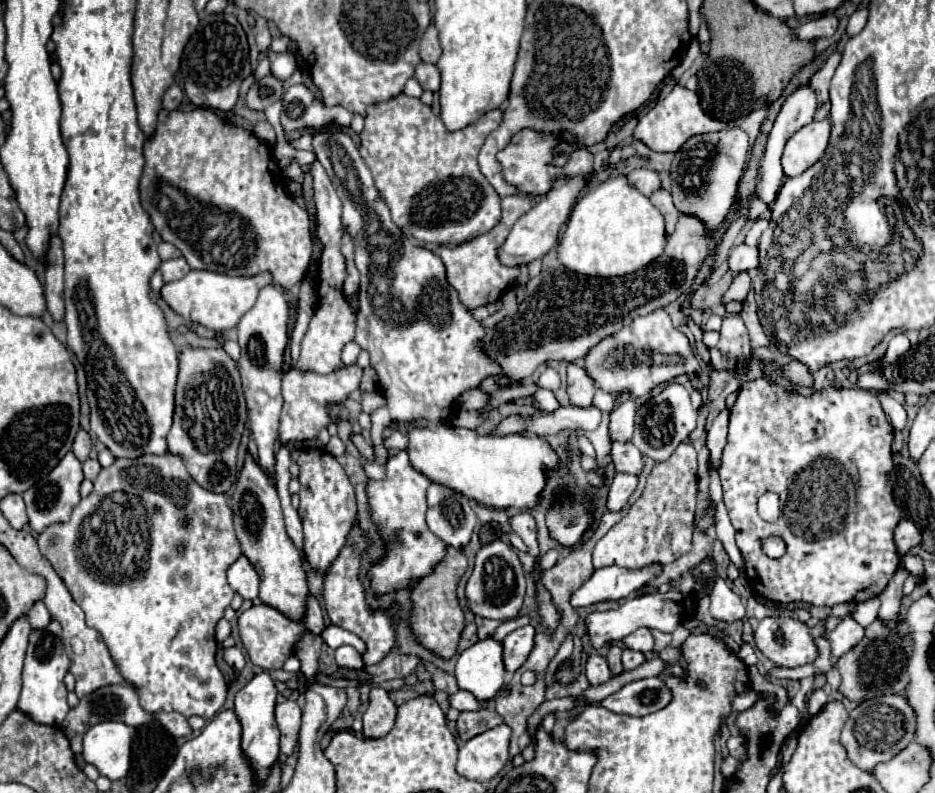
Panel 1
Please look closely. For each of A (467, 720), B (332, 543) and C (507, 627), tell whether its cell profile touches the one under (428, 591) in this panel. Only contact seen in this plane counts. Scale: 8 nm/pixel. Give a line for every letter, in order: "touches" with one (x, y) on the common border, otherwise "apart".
A: apart
B: apart
C: apart

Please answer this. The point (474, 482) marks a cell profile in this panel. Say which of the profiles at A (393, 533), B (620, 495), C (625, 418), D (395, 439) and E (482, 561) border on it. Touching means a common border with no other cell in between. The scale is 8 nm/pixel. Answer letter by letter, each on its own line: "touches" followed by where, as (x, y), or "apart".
A: touches (416, 468)
B: apart
C: apart
D: touches (407, 440)
E: apart

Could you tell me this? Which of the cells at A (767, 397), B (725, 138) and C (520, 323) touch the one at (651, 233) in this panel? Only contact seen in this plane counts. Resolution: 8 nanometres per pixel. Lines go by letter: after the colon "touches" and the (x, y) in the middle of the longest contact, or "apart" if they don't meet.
A: apart
B: touches (661, 216)
C: touches (617, 275)

